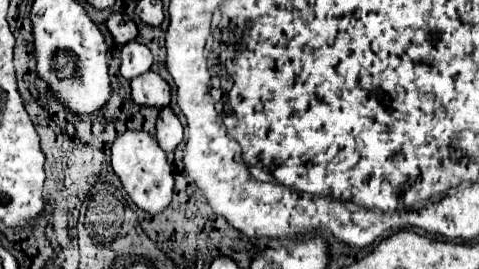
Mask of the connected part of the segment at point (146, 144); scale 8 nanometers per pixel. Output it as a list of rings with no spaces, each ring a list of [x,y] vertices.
[[[125,131],[111,145],[111,165],[119,175],[125,191],[133,199],[137,207],[147,211],[149,215],[161,213],[173,195],[173,173],[167,161],[165,151],[159,147],[157,139],[145,131]]]

